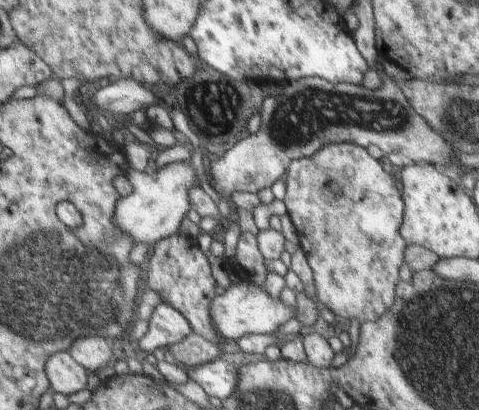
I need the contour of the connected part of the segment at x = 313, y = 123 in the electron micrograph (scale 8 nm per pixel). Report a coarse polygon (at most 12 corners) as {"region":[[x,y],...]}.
{"region":[[382,70],[376,90],[304,77],[206,162],[256,194],[328,143],[446,167],[454,147]]}

